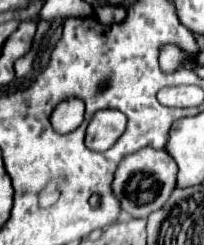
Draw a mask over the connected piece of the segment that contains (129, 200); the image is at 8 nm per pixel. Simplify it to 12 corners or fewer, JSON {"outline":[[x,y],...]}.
{"outline":[[165,150],[125,156],[111,190],[121,210],[147,218],[175,188]]}

